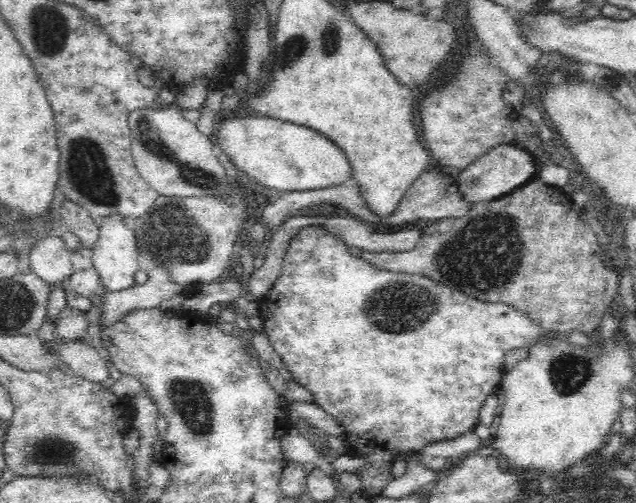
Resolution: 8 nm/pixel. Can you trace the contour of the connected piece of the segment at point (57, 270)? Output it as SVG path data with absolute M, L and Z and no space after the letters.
M59 232L49 233L37 240L30 250L32 272L53 287L58 287L74 272L72 254L65 247Z

